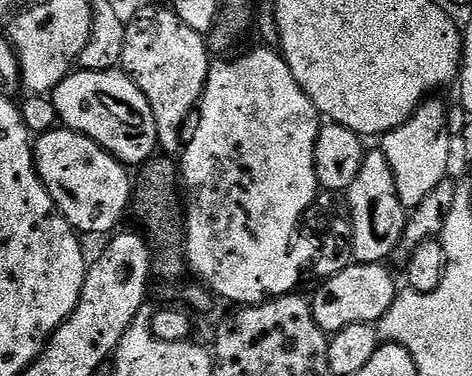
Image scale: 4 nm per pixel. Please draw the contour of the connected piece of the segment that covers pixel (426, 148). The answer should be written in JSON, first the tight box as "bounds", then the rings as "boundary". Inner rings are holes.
{"bounds":[381,96,451,206],"boundary":[[[439,96],[428,97],[409,121],[382,135],[381,142],[383,155],[385,160],[389,160],[389,168],[397,184],[397,196],[403,206],[419,206],[421,200],[425,200],[425,196],[429,196],[429,192],[433,192],[433,188],[437,188],[437,184],[441,184],[441,180],[448,177],[450,170],[447,169],[451,166],[451,122],[447,119],[447,106]]]}

